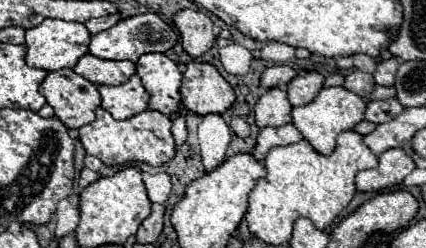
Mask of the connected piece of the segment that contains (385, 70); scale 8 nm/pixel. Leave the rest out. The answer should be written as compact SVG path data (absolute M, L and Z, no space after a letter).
M390 58L390 60L378 62L378 68L374 72L374 82L378 86L392 86L398 66L400 66L400 60L398 58Z

